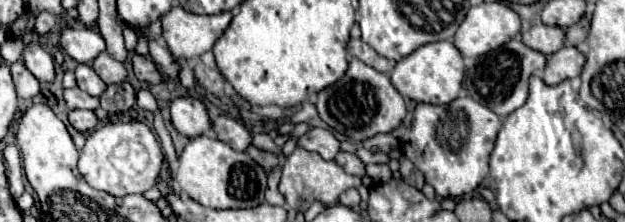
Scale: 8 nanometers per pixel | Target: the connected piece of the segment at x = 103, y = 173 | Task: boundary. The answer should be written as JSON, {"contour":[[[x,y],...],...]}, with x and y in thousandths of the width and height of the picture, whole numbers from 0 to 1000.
{"contour":[[[226,545],[206,554],[171,554],[155,581],[126,707],[126,779],[136,815],[158,860],[168,860],[181,887],[200,887],[206,869],[232,869],[235,851],[251,833],[251,797],[261,743],[261,680],[251,644],[245,590]]]}

